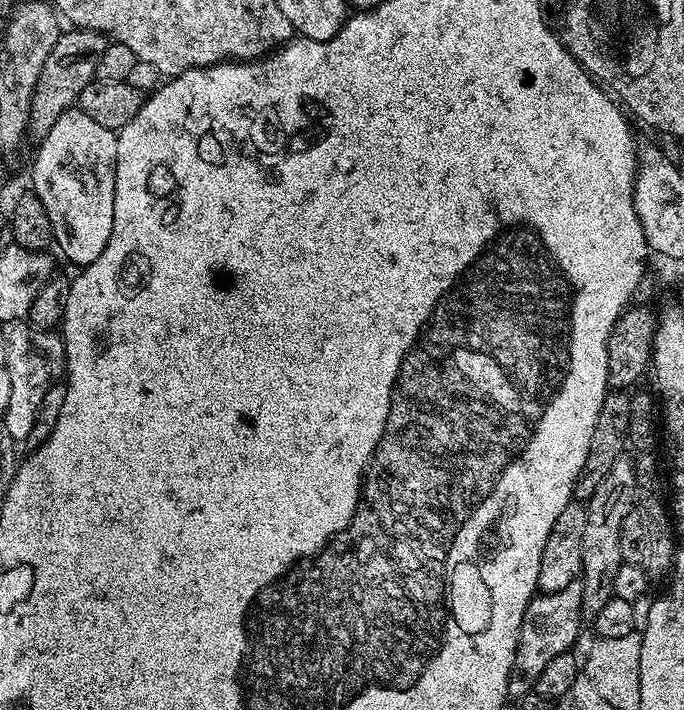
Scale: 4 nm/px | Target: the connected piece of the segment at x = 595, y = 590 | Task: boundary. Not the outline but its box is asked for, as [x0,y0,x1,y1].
[581,458,638,618]

